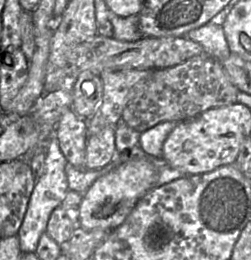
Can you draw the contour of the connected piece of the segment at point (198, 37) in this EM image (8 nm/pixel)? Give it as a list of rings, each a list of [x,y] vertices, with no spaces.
[[[208,22],[187,32],[183,38],[199,43],[205,50],[207,56],[220,62],[226,60],[231,54],[222,24]]]

